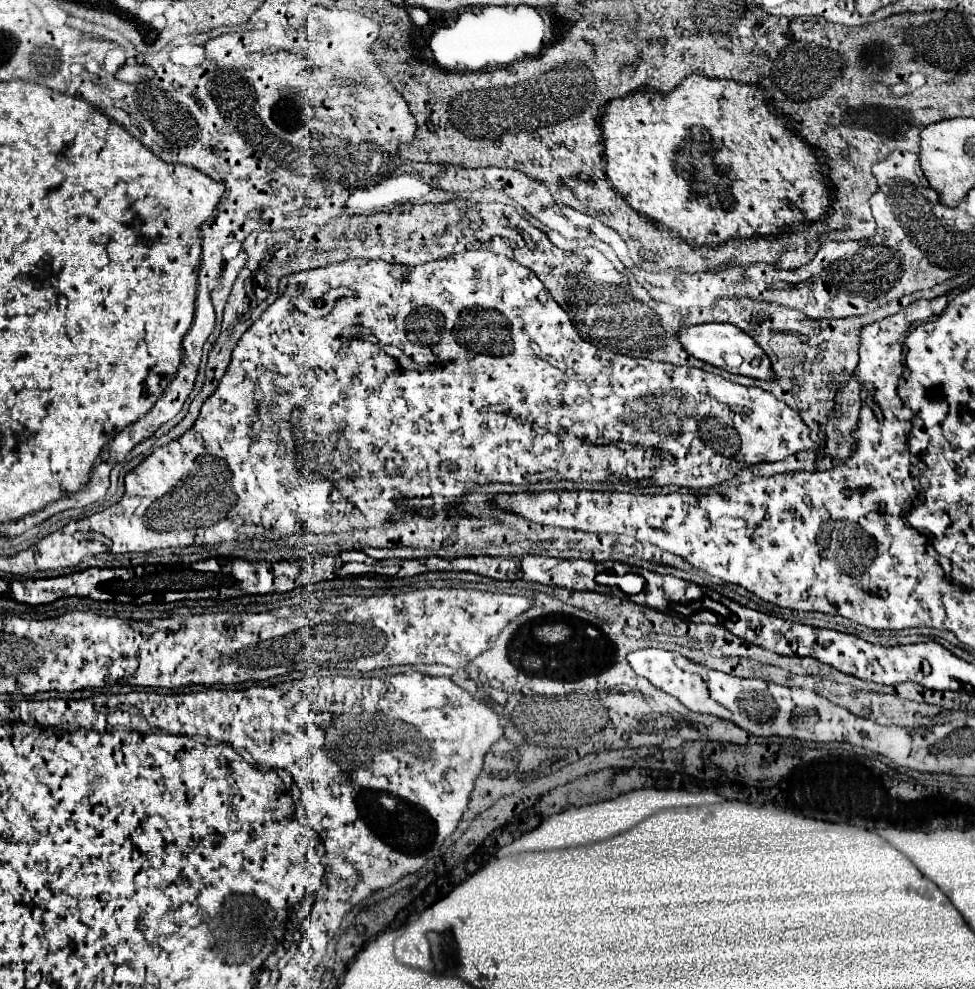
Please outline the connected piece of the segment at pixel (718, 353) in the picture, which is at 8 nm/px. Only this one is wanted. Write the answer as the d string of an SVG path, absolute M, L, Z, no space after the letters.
M731 324L689 326L689 328L683 328L677 332L677 340L679 340L681 348L689 356L697 358L699 362L711 364L715 368L721 368L721 370L727 370L733 374L743 374L743 376L751 376L751 378L759 378L759 380L773 380L769 358L755 344L755 340L751 340L751 336L741 332L737 326L731 326Z

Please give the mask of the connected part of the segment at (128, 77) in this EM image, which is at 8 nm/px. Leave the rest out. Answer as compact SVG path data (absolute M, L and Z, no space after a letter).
M125 64L117 70L115 76L123 82L141 82L141 80L153 78L155 72L153 72L153 68L149 68L145 64Z

